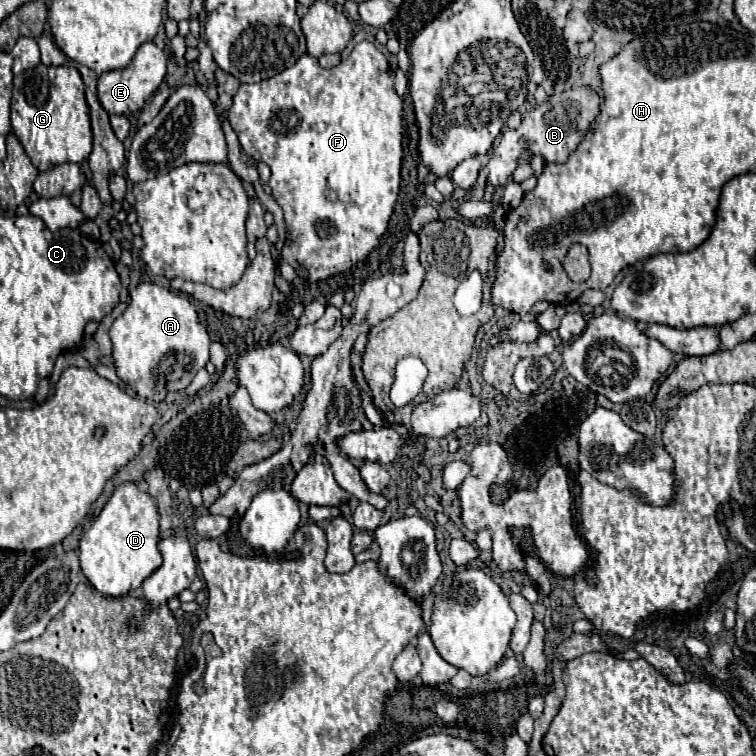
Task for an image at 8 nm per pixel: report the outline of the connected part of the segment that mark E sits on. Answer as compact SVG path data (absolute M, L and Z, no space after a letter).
M146 42L138 48L132 64L122 70L106 72L98 78L98 100L104 106L108 114L132 114L144 106L144 102L158 90L158 86L164 82L166 76L166 56L164 52L154 44Z

